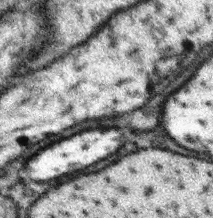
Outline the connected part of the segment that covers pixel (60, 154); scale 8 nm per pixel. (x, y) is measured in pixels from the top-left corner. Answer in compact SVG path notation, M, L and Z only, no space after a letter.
M109 128L109 130L89 130L89 132L81 132L81 134L75 134L71 136L69 140L61 140L61 142L55 142L47 148L43 148L41 152L37 152L27 164L25 164L25 170L29 174L31 180L35 182L49 182L49 180L55 180L55 178L61 178L61 176L67 176L71 172L77 172L77 170L83 170L87 166L93 166L97 164L99 160L107 158L109 154L115 154L123 144L123 138L121 138L121 132L115 130L115 128Z

